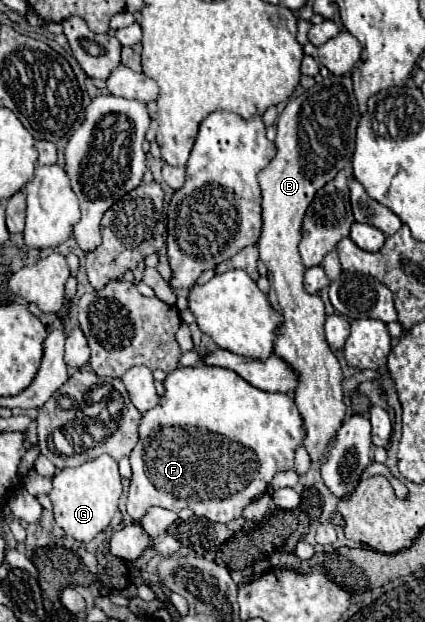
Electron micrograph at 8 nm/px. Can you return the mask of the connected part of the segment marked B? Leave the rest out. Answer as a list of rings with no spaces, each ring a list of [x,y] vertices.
[[[351,74],[321,80],[313,90],[305,90],[289,100],[279,114],[275,138],[277,154],[259,174],[263,192],[263,230],[257,248],[259,258],[269,270],[269,302],[283,316],[283,324],[277,330],[275,354],[299,376],[293,400],[305,422],[307,438],[303,446],[313,462],[321,462],[327,454],[327,448],[341,428],[347,406],[343,402],[343,370],[323,332],[325,306],[317,294],[309,294],[303,288],[305,266],[301,266],[297,244],[301,240],[301,218],[315,192],[341,172],[347,162],[351,164],[359,118]]]

